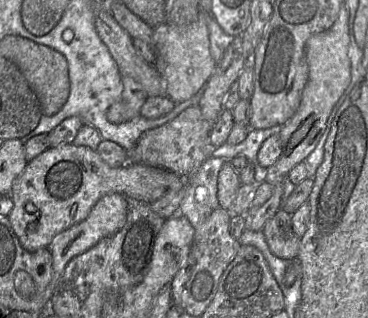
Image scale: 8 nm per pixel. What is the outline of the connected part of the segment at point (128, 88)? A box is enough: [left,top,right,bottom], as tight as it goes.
[107,75,148,124]

